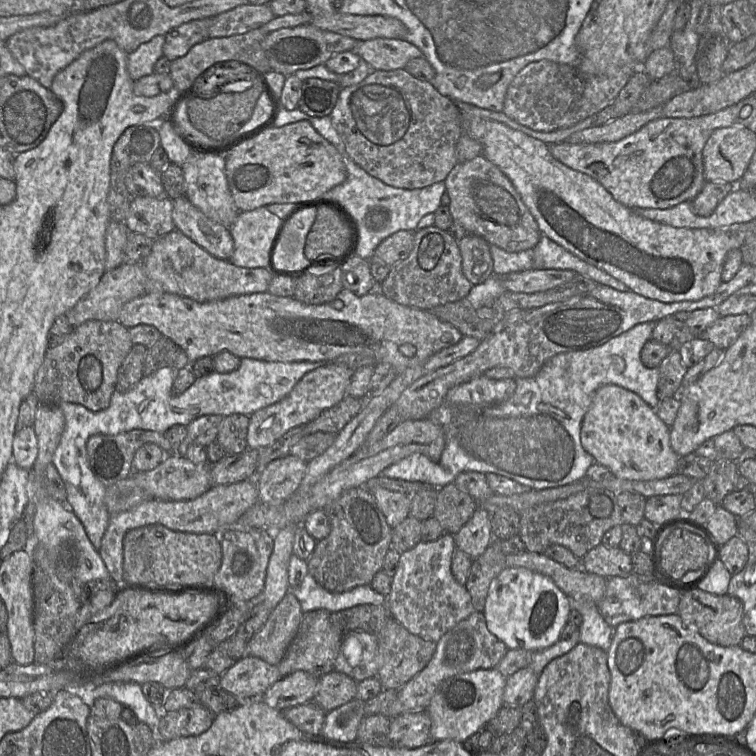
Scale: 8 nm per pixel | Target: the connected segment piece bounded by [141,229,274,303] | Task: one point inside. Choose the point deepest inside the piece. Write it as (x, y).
(176, 264)

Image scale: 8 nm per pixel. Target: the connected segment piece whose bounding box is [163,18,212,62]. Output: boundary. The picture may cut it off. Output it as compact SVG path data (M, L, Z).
M212 18L192 20L184 23L165 35L163 56L171 62L183 57L196 44L208 39Z

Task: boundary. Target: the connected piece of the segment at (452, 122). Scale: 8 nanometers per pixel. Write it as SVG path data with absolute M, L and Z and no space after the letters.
M404 68L373 70L362 82L342 87L329 116L348 155L363 170L387 185L405 189L423 188L444 181L458 163L456 145L463 134L462 112L431 82L414 77Z

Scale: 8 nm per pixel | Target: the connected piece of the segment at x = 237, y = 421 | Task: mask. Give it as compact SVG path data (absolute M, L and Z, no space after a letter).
M232 414L223 418L216 441L228 455L240 454L248 449L249 423L250 417L244 414Z

